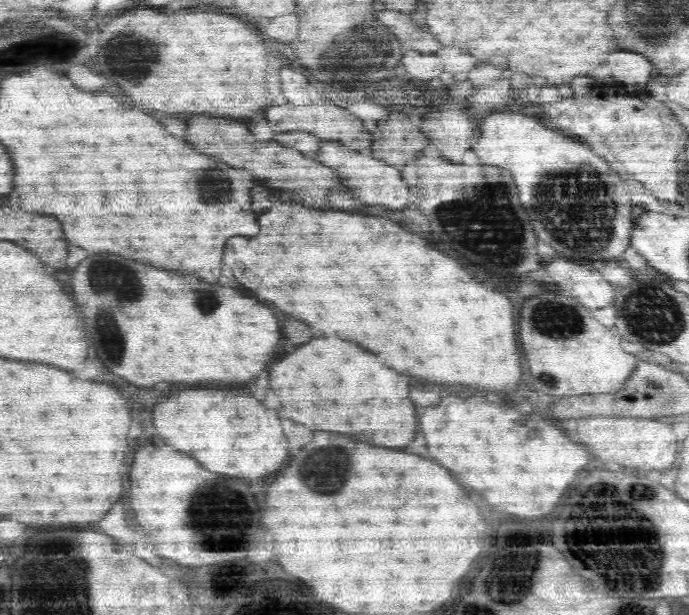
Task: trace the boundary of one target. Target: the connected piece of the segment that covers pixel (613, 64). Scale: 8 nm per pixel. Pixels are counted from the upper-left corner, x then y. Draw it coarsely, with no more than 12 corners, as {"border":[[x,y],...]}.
{"border":[[629,50],[610,52],[612,78],[642,84],[652,64]]}

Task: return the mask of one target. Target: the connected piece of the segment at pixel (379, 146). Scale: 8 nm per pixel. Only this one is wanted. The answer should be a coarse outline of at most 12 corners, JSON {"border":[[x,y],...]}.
{"border":[[390,112],[376,159],[402,171],[428,139],[403,112]]}

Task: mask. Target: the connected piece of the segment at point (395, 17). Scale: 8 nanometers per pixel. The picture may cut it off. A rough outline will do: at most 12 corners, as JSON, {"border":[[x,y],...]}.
{"border":[[383,9],[373,16],[398,38],[403,49],[431,53],[433,34],[408,14]]}

